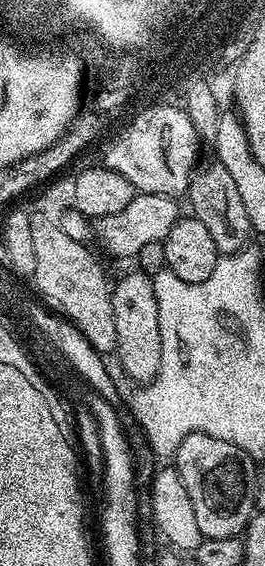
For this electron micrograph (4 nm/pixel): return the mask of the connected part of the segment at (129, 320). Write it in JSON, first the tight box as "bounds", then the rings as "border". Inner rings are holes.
{"bounds":[112,270,160,382],"border":[[[131,270],[113,285],[112,314],[116,318],[116,346],[118,364],[134,380],[149,382],[160,370],[160,318],[156,310],[154,282],[143,272]]]}

